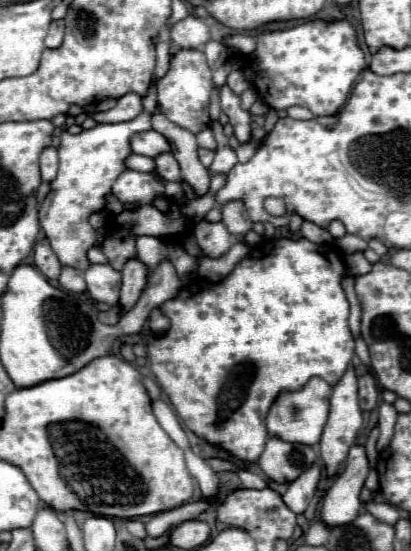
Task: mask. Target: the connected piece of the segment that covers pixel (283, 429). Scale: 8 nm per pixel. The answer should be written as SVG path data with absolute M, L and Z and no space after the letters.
M313 377L301 391L281 393L277 401L271 405L267 415L269 435L277 435L283 437L283 441L303 443L303 445L319 443L329 413L329 397L331 397L331 385L319 377Z

